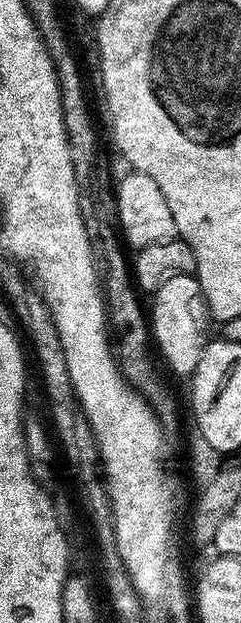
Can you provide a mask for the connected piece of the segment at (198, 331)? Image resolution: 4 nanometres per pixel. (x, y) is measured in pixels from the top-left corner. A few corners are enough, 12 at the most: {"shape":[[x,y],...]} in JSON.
{"shape":[[195,276],[169,278],[149,308],[153,344],[183,378],[209,343]]}

